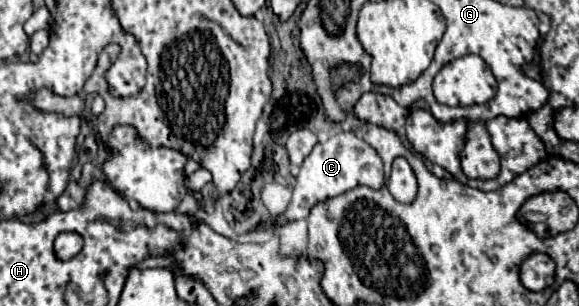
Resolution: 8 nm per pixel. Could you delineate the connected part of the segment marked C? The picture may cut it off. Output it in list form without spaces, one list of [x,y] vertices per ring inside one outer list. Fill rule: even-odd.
[[[339,132],[339,134],[331,136],[327,142],[315,144],[311,154],[303,160],[301,170],[295,176],[293,198],[291,198],[287,210],[273,218],[269,228],[277,228],[287,220],[293,222],[293,220],[307,218],[313,204],[323,202],[323,200],[333,198],[333,196],[339,196],[339,194],[347,192],[359,184],[365,184],[371,188],[383,186],[383,162],[379,158],[379,154],[363,138],[359,138],[355,132]]]

